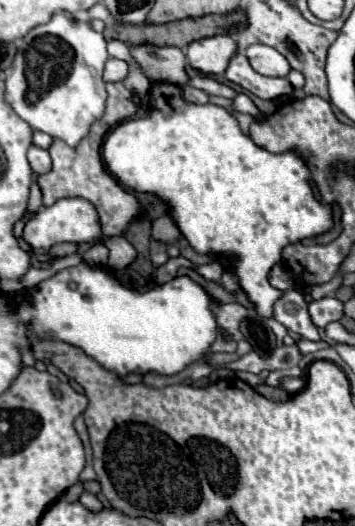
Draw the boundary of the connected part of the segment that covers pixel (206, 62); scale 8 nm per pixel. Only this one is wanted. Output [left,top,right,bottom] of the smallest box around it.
[188,34,238,76]

